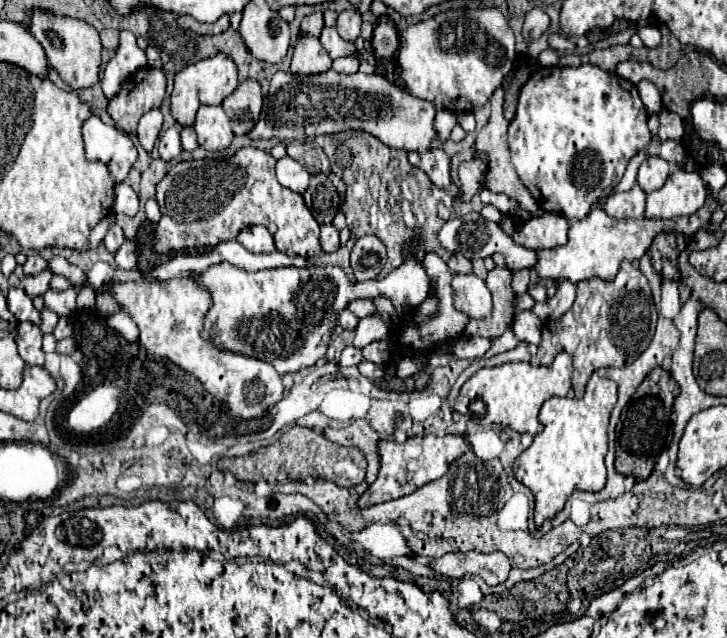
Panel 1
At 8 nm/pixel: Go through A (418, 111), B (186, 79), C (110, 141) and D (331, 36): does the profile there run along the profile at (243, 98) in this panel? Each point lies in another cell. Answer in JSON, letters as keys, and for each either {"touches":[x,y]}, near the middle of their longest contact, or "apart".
{"A":{"touches":[259,116]},"B":{"touches":[230,93]},"C":"apart","D":"apart"}

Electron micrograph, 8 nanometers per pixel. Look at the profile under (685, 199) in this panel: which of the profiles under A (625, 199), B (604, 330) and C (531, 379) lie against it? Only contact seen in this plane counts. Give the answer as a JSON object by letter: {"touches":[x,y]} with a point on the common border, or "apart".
{"A":{"touches":[645,205]},"B":"apart","C":"apart"}

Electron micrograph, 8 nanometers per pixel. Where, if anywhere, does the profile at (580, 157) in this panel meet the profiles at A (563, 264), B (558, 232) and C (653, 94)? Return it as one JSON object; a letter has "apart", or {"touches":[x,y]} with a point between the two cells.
{"A":{"touches":[581,218]},"B":{"touches":[559,214]},"C":{"touches":[642,100]}}

